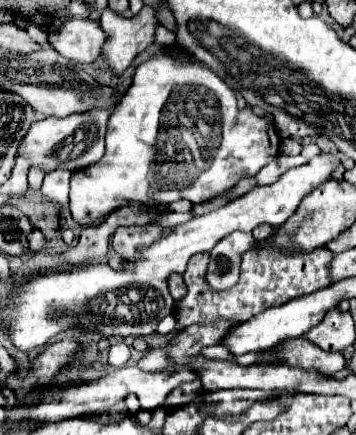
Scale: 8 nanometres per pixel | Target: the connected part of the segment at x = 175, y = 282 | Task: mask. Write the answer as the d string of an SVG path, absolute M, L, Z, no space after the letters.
M175 273L175 275L169 277L169 291L171 291L171 297L173 297L175 301L181 301L181 299L183 299L183 293L185 293L187 289L185 289L183 277L181 277L179 273Z

